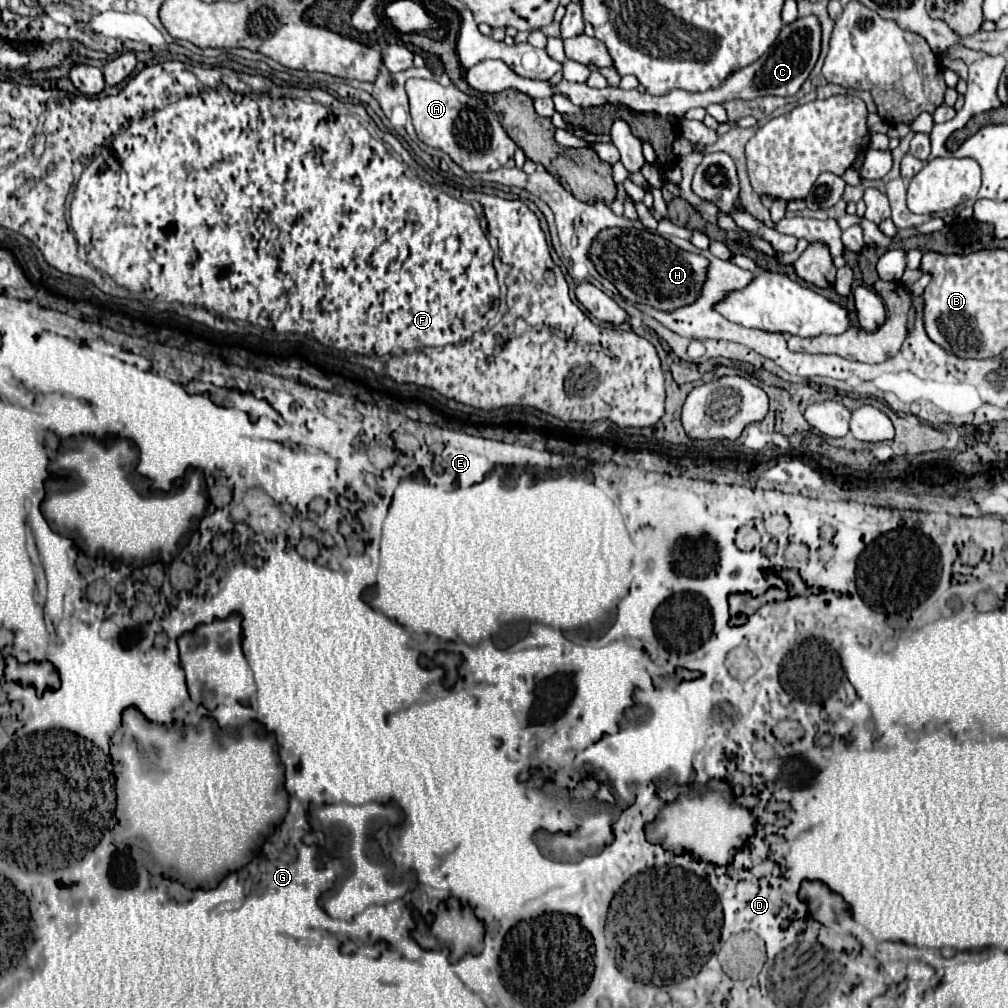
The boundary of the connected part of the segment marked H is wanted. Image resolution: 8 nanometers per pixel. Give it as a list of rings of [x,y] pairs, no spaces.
[[[608,227],[598,233],[588,253],[596,271],[614,283],[622,297],[634,303],[646,303],[662,311],[694,303],[704,283],[708,261],[702,255],[682,251],[664,237],[648,229],[620,229]]]

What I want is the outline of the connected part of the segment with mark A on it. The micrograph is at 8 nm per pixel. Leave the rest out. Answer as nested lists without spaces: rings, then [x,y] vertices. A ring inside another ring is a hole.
[[[408,79],[406,93],[418,139],[428,147],[450,155],[452,161],[466,173],[500,169],[514,155],[516,143],[506,135],[496,113],[482,99],[462,93],[454,85],[442,87],[440,83],[428,79]]]

